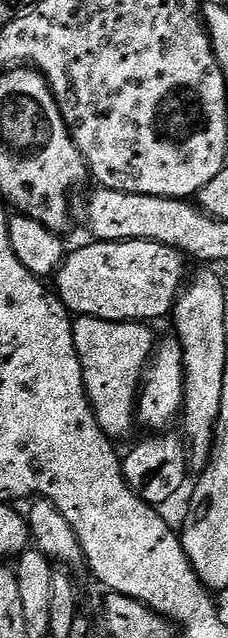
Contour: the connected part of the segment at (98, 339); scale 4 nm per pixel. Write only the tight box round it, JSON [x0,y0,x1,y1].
[72,315,154,441]

